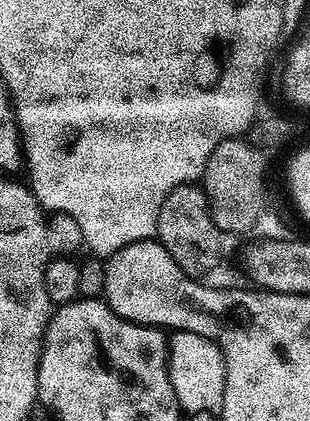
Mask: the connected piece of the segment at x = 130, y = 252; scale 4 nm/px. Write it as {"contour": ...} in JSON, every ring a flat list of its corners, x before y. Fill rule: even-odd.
{"contour":[[152,239,129,243,106,258,102,296,121,319,138,325,162,327,167,331,184,329,195,333,195,311,203,309,243,309,243,321,263,321,263,291,251,287,251,295,245,295,245,287,214,289,203,284,207,283,185,276,181,267,173,263,173,255,165,251,158,239],[258,293,259,313,251,313,251,297]]}

